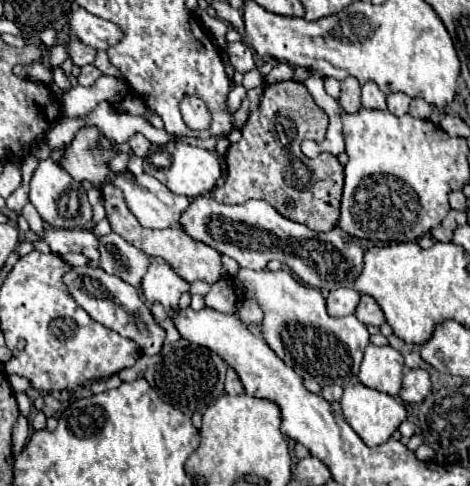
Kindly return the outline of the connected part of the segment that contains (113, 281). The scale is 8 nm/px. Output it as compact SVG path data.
M88 265L84 267L72 267L72 271L64 277L70 295L78 301L78 305L100 325L120 333L126 339L132 339L140 351L144 355L156 355L160 353L164 339L166 339L166 331L156 323L154 315L150 313L150 309L146 307L146 303L140 299L138 289L128 285L126 281L122 281L120 277L108 275L106 271L102 271L100 267L92 269Z

